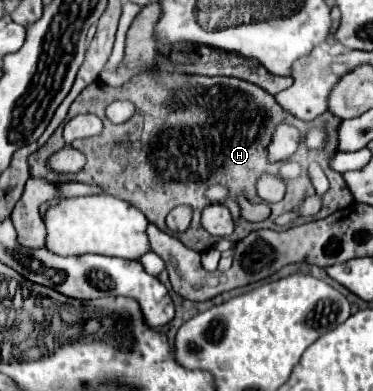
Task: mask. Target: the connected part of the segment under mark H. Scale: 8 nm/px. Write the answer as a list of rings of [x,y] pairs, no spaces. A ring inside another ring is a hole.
[[[140,73],[136,75],[130,83],[122,85],[122,87],[108,87],[100,81],[94,81],[90,83],[78,97],[76,101],[72,103],[72,109],[68,111],[68,119],[72,119],[74,115],[78,113],[94,113],[98,115],[102,121],[104,121],[104,129],[100,135],[96,137],[88,137],[88,139],[78,139],[72,143],[74,149],[82,151],[86,155],[86,165],[82,167],[82,171],[78,173],[56,173],[54,169],[48,167],[48,159],[54,155],[54,151],[60,151],[66,143],[62,139],[62,127],[60,125],[54,135],[46,141],[44,147],[40,147],[36,153],[30,155],[28,163],[30,163],[30,173],[32,175],[38,175],[38,177],[44,177],[44,179],[54,179],[54,181],[80,181],[80,183],[96,183],[96,185],[102,185],[104,189],[108,189],[110,195],[116,195],[128,203],[132,203],[134,207],[138,207],[146,219],[154,225],[158,225],[162,231],[166,233],[172,233],[168,227],[166,227],[166,215],[176,207],[176,205],[190,205],[194,209],[194,217],[192,217],[192,225],[188,227],[188,231],[184,233],[172,233],[176,239],[180,239],[186,247],[202,253],[202,251],[208,251],[210,247],[214,247],[214,243],[218,241],[218,237],[210,235],[202,225],[200,225],[200,211],[212,203],[208,197],[206,197],[206,191],[212,187],[212,185],[224,185],[228,189],[228,197],[224,199],[224,203],[230,207],[230,213],[234,217],[234,223],[236,223],[236,229],[230,237],[232,243],[244,239],[252,229],[258,229],[256,223],[250,223],[246,219],[242,219],[240,215],[240,207],[238,203],[234,201],[234,197],[244,191],[248,195],[248,201],[250,203],[262,203],[262,199],[258,197],[256,193],[256,181],[260,179],[262,173],[278,173],[278,163],[268,163],[268,145],[272,141],[272,135],[274,135],[274,129],[276,129],[276,117],[282,117],[282,123],[290,123],[294,125],[300,133],[306,133],[314,123],[326,123],[328,127],[328,133],[330,133],[330,143],[326,149],[320,149],[320,151],[310,151],[306,149],[306,145],[300,141],[300,147],[298,151],[290,157],[292,161],[298,161],[302,167],[304,167],[304,173],[298,181],[294,183],[288,183],[288,191],[286,191],[286,197],[276,203],[276,205],[270,205],[272,209],[272,215],[266,219],[266,221],[260,221],[260,229],[278,229],[274,225],[274,217],[282,215],[282,213],[288,213],[288,211],[294,211],[298,207],[300,201],[304,201],[306,197],[310,197],[314,191],[310,179],[308,179],[308,165],[312,161],[320,163],[322,171],[326,173],[328,181],[330,181],[330,197],[332,199],[344,199],[346,203],[342,205],[350,205],[354,199],[350,195],[350,189],[342,177],[342,173],[334,171],[330,167],[330,159],[336,155],[338,151],[338,137],[334,135],[334,129],[338,129],[338,125],[342,123],[342,119],[338,119],[336,115],[330,115],[330,111],[322,113],[320,117],[316,117],[314,121],[310,123],[304,123],[300,119],[294,119],[294,115],[290,115],[288,111],[284,111],[278,101],[262,91],[262,87],[254,85],[254,83],[248,83],[248,81],[242,81],[242,79],[234,79],[234,77],[200,77],[200,75],[170,75],[170,73]],[[118,99],[126,99],[126,101],[132,101],[134,107],[136,107],[136,113],[132,115],[132,119],[128,119],[126,123],[122,125],[114,125],[108,121],[104,109],[112,103],[112,101],[118,101]]]

